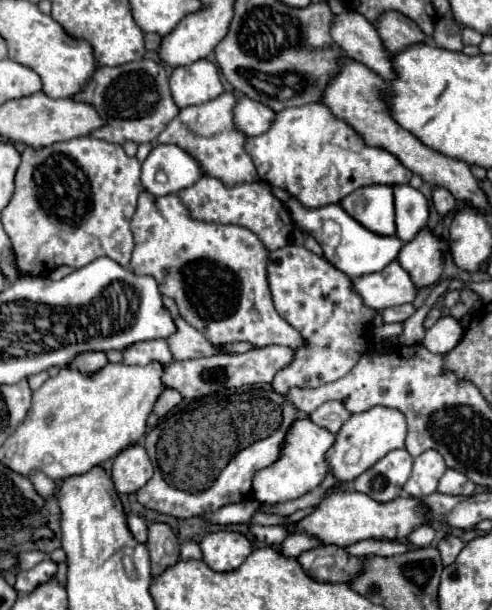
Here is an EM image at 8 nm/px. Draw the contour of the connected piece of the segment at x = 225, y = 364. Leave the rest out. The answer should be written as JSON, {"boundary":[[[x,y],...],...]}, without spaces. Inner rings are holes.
{"boundary":[[[282,345],[258,347],[242,355],[214,355],[200,357],[190,361],[174,361],[162,373],[162,385],[168,389],[176,389],[186,399],[196,399],[204,395],[212,395],[224,387],[242,387],[254,383],[270,383],[274,375],[294,361],[294,349]]]}

